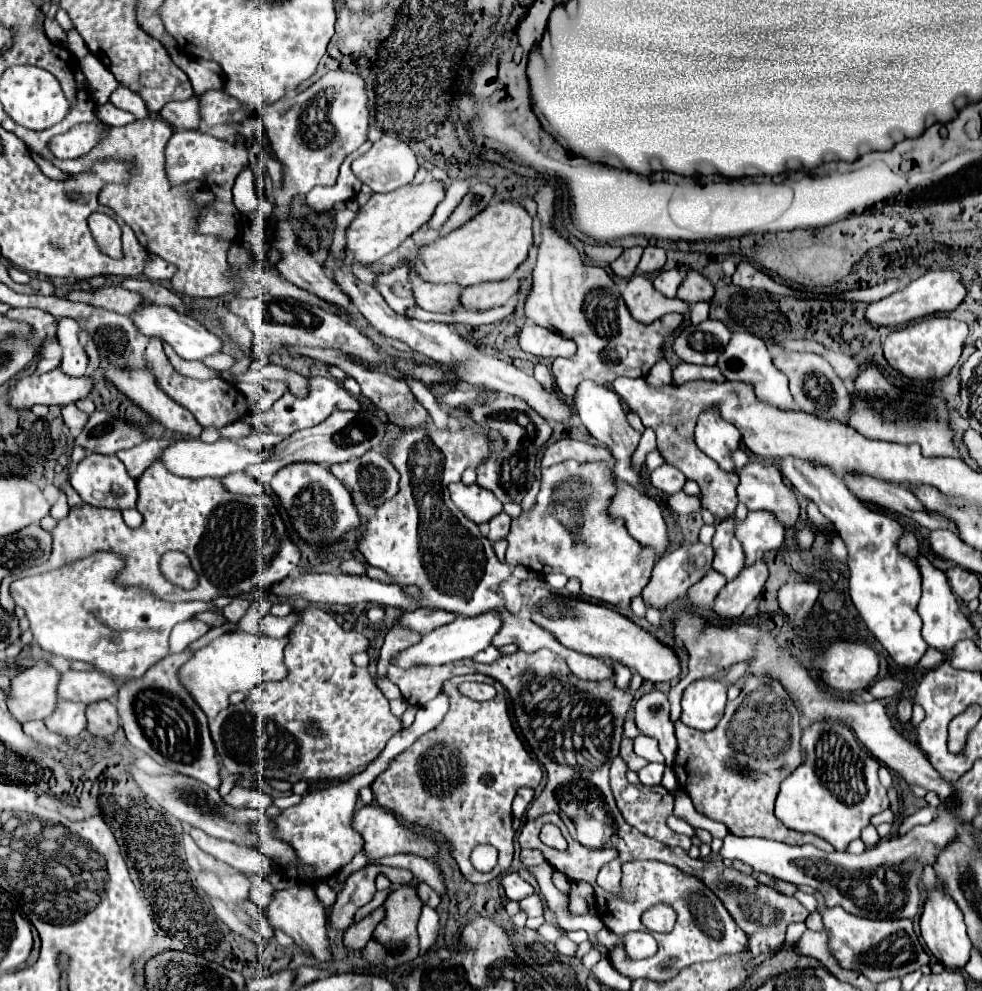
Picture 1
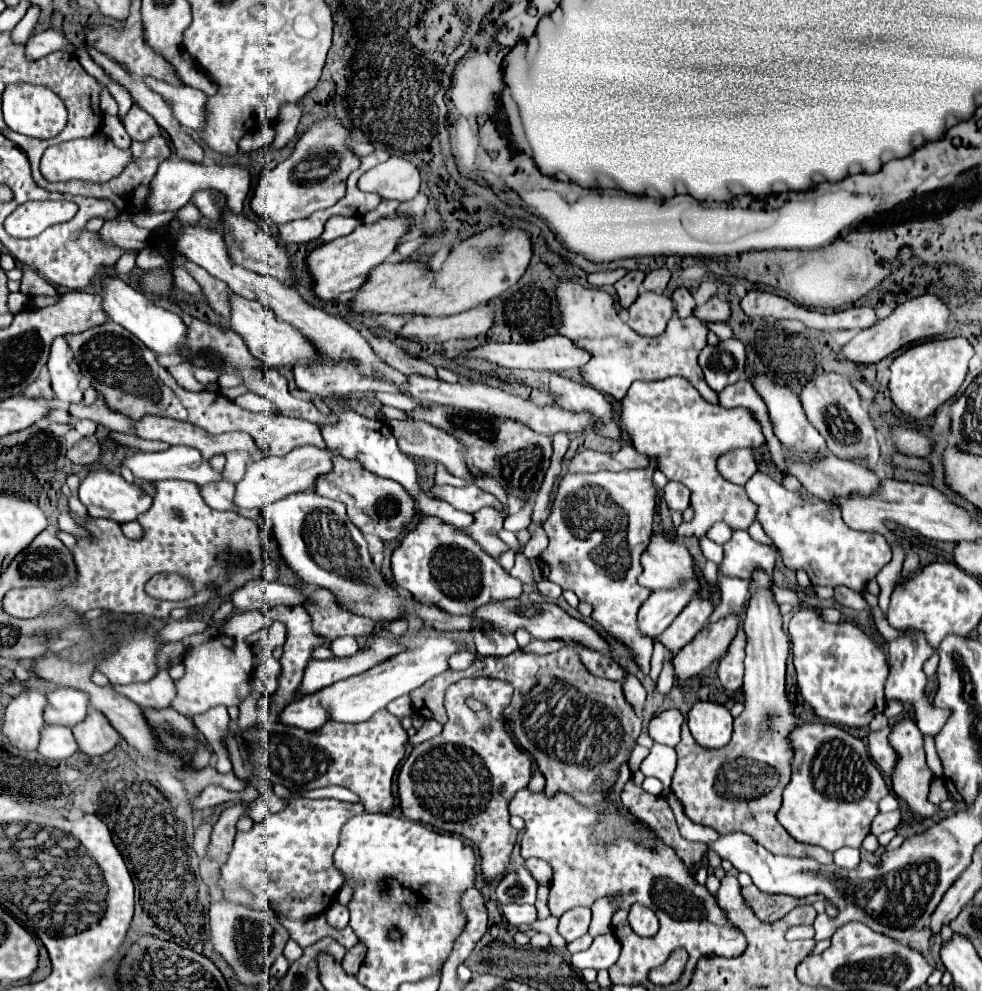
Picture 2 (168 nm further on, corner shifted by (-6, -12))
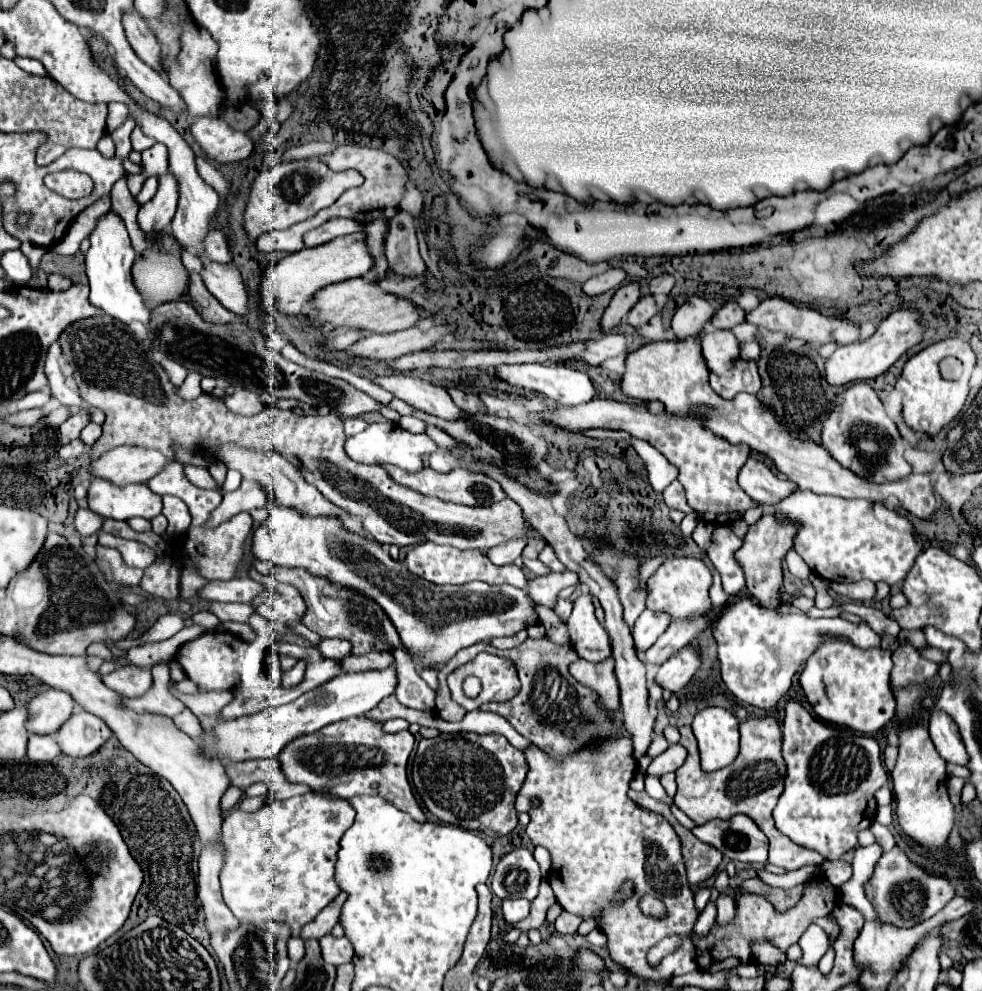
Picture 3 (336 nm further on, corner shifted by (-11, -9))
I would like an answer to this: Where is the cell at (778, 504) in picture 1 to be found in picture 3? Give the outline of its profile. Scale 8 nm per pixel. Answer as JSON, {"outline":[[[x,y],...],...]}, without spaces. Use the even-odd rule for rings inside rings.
{"outline":[[[796,491],[786,497],[782,503],[774,505],[774,513],[780,519],[790,519],[800,525],[798,535],[794,537],[794,551],[812,567],[816,575],[828,581],[860,581],[870,579],[874,583],[884,581],[890,587],[904,581],[908,571],[914,565],[916,555],[922,551],[922,541],[916,537],[912,523],[894,509],[886,509],[882,503],[870,499],[842,499],[816,495],[808,491]]]}

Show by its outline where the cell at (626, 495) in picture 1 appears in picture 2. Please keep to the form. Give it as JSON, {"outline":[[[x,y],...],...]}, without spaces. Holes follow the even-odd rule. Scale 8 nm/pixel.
{"outline":[[[663,532],[651,534],[651,540],[641,556],[641,566],[643,574],[639,576],[639,584],[649,590],[671,588],[679,584],[681,578],[695,576],[689,550],[683,544],[673,542]]]}

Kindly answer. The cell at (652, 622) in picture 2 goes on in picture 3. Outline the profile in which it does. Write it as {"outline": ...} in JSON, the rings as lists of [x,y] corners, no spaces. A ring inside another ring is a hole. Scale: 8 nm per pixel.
{"outline":[[[644,609],[632,627],[634,649],[638,653],[644,653],[648,647],[652,647],[652,643],[656,643],[656,639],[666,631],[668,625],[670,621],[668,617],[664,617],[664,613],[652,613],[650,609]]]}

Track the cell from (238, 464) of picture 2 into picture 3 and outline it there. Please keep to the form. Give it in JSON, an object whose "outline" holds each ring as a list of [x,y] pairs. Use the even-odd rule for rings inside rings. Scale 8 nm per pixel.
{"outline":[[[228,471],[228,477],[226,477],[224,485],[222,485],[222,493],[226,493],[226,491],[236,491],[236,489],[240,487],[240,481],[242,481],[242,477],[240,477],[238,471]]]}

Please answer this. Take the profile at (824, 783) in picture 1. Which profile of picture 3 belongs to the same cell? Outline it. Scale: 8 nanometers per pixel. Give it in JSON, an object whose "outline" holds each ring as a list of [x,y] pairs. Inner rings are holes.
{"outline":[[[786,697],[786,717],[782,733],[782,755],[788,771],[784,779],[784,793],[780,795],[778,805],[774,809],[774,823],[794,843],[820,853],[824,859],[840,859],[846,851],[852,851],[858,845],[858,831],[868,829],[874,821],[874,793],[880,787],[888,785],[888,771],[882,763],[880,745],[876,739],[852,733],[850,729],[836,729],[832,725],[824,725],[792,697]]]}

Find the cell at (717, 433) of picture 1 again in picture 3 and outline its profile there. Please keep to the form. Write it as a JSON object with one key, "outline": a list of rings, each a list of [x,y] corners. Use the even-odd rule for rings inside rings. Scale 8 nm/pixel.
{"outline":[[[748,459],[738,475],[740,487],[762,505],[776,505],[792,495],[798,485],[792,481],[780,481],[762,461]]]}

